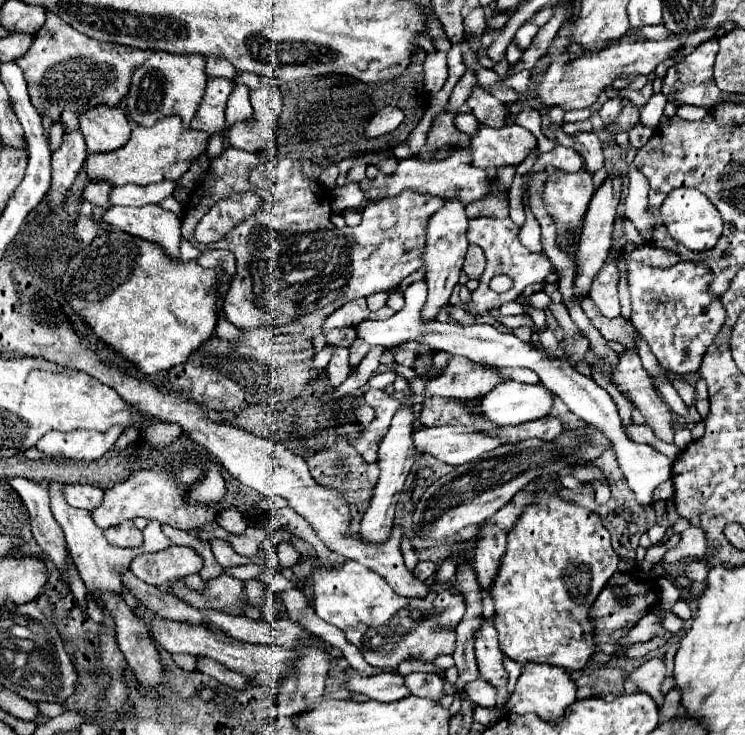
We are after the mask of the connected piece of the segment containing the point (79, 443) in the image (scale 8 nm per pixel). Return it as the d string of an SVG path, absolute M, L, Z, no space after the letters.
M115 425L107 431L51 431L39 439L37 449L53 459L79 459L95 461L113 449L115 441L125 433L125 427Z

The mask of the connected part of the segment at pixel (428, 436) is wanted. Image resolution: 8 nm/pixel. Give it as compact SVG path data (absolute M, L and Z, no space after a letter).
M421 427L413 431L413 441L419 453L429 453L443 463L463 465L485 451L501 447L505 441L491 437L477 427Z

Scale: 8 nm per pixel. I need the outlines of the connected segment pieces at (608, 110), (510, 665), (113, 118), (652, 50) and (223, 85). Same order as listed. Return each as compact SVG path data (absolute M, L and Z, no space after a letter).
M615 97L613 101L607 101L607 103L599 109L599 115L601 115L601 119L603 119L605 123L611 123L619 113L621 113L621 99L619 99L619 97Z
M504 657L503 664L509 675L506 689L511 694L514 691L517 680L522 673L522 666L520 663L517 663L508 657Z
M95 107L83 113L79 123L87 141L87 151L91 153L111 153L123 147L131 135L131 123L121 109Z
M625 35L611 47L599 51L599 53L589 53L581 59L573 59L571 63L565 63L563 57L555 59L545 73L539 75L539 83L535 85L537 99L547 103L547 107L563 107L565 111L571 109L585 109L591 107L597 99L599 93L609 89L611 83L621 77L621 75L649 75L655 71L655 67L665 61L667 57L673 57L679 49L683 49L687 43L685 39L671 37L665 41L647 41L643 37L631 37Z
M215 77L207 81L205 97L199 105L199 111L191 119L191 129L205 131L209 135L225 131L225 107L227 99L233 91L233 83L223 77Z

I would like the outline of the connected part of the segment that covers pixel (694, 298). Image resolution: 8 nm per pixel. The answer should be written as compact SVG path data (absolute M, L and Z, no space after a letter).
M627 261L627 283L631 291L631 323L649 343L663 373L697 373L703 355L725 325L725 309L717 295L709 293L713 271L705 263L679 261L673 267L659 269L641 261Z

